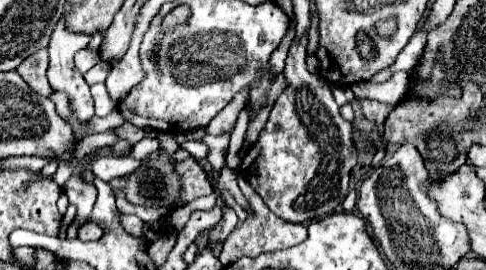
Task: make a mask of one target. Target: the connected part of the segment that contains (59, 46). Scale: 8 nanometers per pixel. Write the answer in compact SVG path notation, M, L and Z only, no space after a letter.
M63 19L57 23L57 27L51 35L51 41L49 41L49 71L47 71L49 85L53 91L63 91L69 97L71 111L79 121L89 121L95 117L95 107L93 107L93 97L89 93L89 85L85 83L83 75L77 71L77 67L73 63L73 55L77 51L81 51L89 41L91 41L91 37L85 37L81 33L69 33L63 25Z

